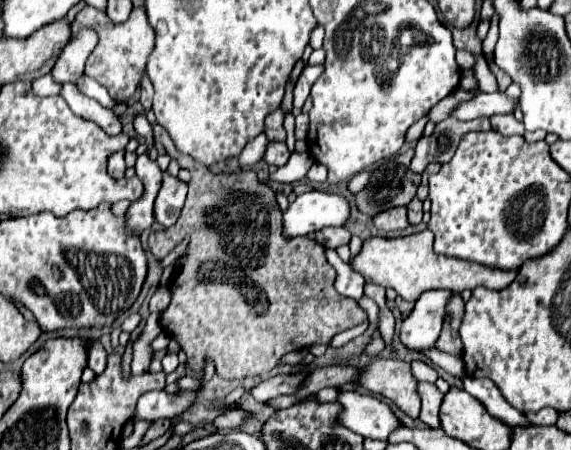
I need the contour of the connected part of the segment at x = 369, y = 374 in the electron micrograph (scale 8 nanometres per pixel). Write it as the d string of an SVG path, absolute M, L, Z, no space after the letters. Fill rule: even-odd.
M377 357L371 361L371 365L363 369L359 383L365 389L391 399L413 419L419 417L421 399L417 397L417 389L415 389L417 381L411 375L409 363L391 357L389 359Z

